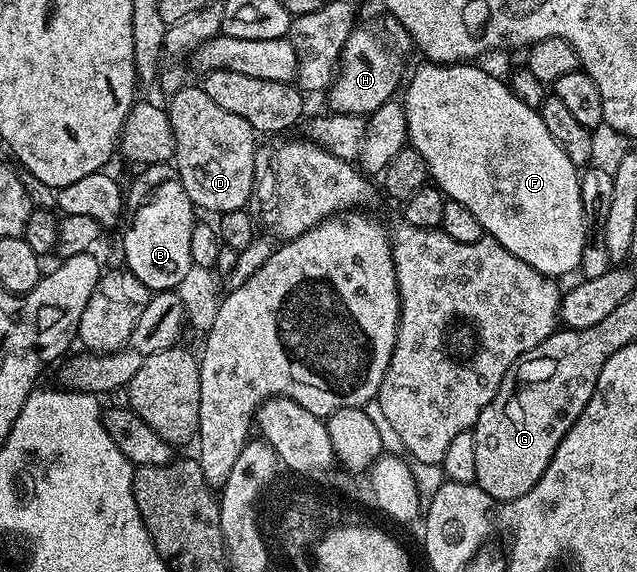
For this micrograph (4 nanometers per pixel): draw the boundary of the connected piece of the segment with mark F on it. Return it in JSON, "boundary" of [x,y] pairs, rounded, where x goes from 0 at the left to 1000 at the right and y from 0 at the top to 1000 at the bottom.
{"boundary":[[[667,107],[664,114],[648,126],[647,145],[641,150],[641,166],[631,171],[631,184],[641,212],[641,255],[653,262],[656,273],[662,273],[662,280],[669,280],[673,313],[681,320],[684,330],[697,337],[699,348],[738,364],[738,371],[750,383],[750,392],[757,392],[761,411],[769,413],[782,427],[788,427],[788,434],[794,434],[794,441],[813,448],[813,455],[832,462],[832,469],[838,469],[846,479],[879,490],[884,488],[884,479],[892,479],[896,472],[909,474],[914,434],[920,427],[923,411],[914,371],[912,299],[895,280],[895,273],[889,273],[889,266],[882,266],[882,259],[876,259],[876,245],[870,245],[870,238],[863,238],[857,217],[851,217],[846,191],[819,182],[819,175],[813,175],[813,168],[804,164],[802,149],[793,138],[790,143],[788,138],[777,136],[769,124],[758,122],[754,112],[692,112]]]}

